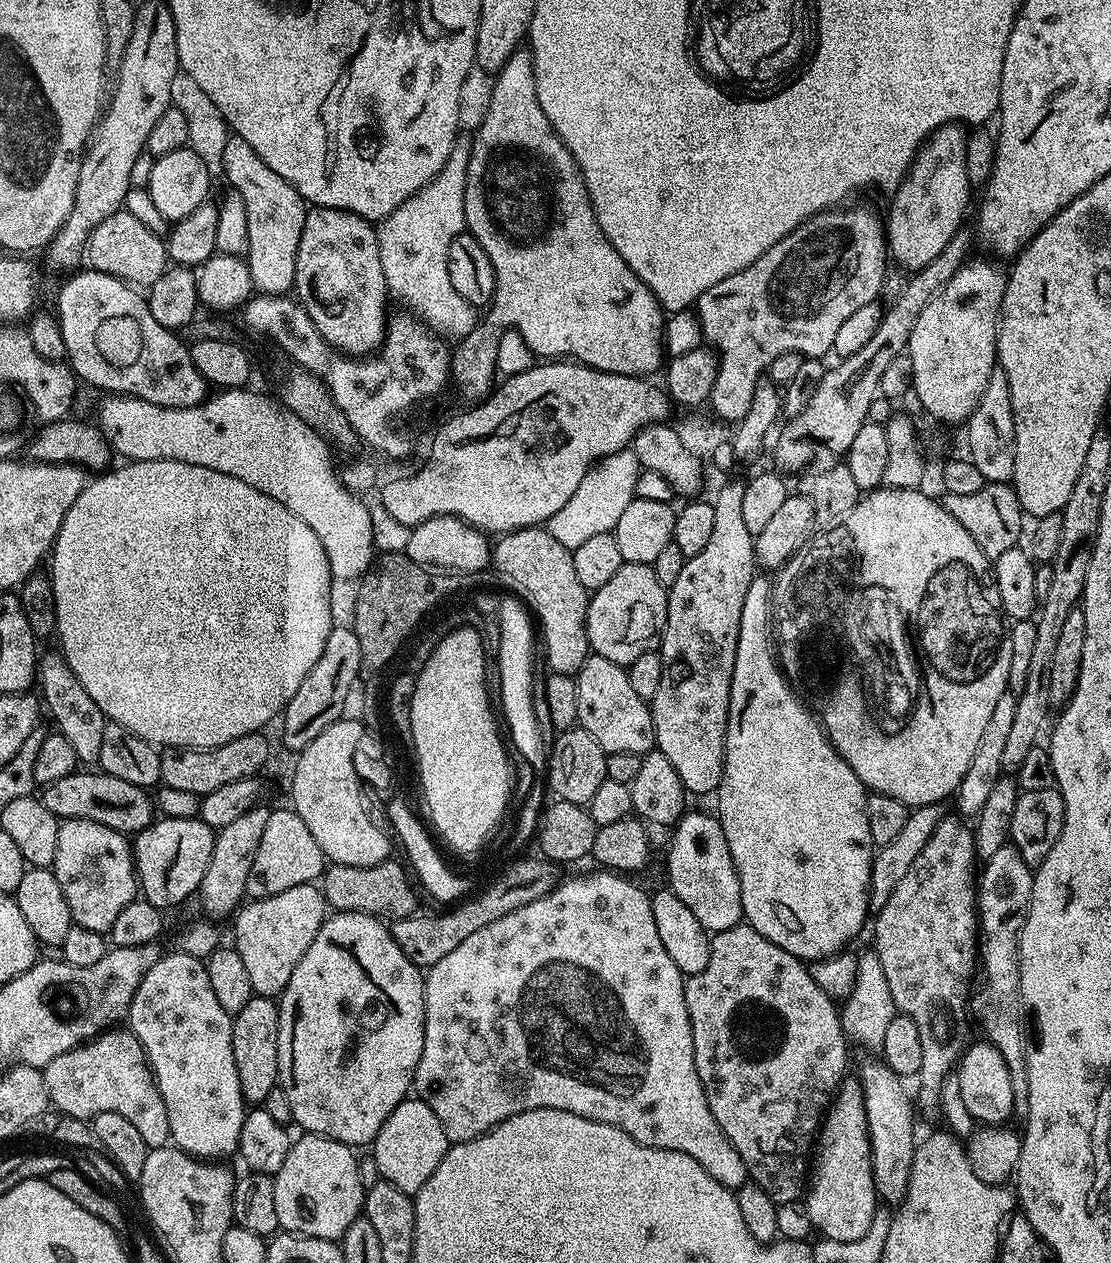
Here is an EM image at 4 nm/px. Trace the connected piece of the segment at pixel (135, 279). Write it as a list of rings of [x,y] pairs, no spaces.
[[[119,210],[100,222],[89,234],[86,260],[92,263],[89,265],[95,271],[116,276],[129,286],[151,286],[165,272],[170,259],[165,241],[157,233],[138,222],[134,214]]]

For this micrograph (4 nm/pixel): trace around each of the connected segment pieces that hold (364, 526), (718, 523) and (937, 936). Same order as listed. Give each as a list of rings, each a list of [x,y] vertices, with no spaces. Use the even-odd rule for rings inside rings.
[[[230,388],[227,390],[217,391],[217,396],[209,395],[203,402],[190,406],[189,408],[164,408],[160,404],[144,401],[142,399],[125,398],[123,395],[113,395],[100,408],[100,420],[98,427],[100,432],[105,436],[105,440],[111,445],[111,451],[118,457],[125,456],[125,461],[134,460],[177,460],[178,462],[186,462],[194,466],[206,466],[206,470],[218,470],[218,474],[230,474],[230,478],[238,478],[238,482],[246,482],[246,486],[254,486],[254,490],[262,490],[262,494],[266,494],[270,498],[274,498],[274,502],[282,502],[282,506],[286,506],[286,510],[290,510],[290,514],[298,514],[298,518],[302,518],[302,522],[306,522],[306,526],[310,526],[310,530],[314,530],[314,534],[318,534],[318,542],[322,542],[322,550],[326,550],[326,558],[332,572],[333,579],[353,580],[359,579],[372,567],[374,563],[374,555],[377,551],[374,542],[374,526],[372,525],[372,508],[364,505],[360,501],[361,497],[357,493],[351,492],[344,485],[343,479],[332,469],[332,462],[328,454],[327,448],[324,446],[323,440],[320,438],[321,433],[317,431],[311,424],[302,421],[296,415],[285,410],[279,403],[271,404],[264,396],[259,396],[256,392],[248,392],[244,388]]]
[[[734,479],[726,483],[712,498],[714,504],[714,525],[713,533],[706,542],[706,547],[701,553],[689,557],[682,566],[682,574],[674,582],[674,586],[668,589],[668,613],[666,614],[666,626],[664,633],[660,635],[659,654],[662,658],[662,686],[658,686],[658,694],[650,702],[652,709],[652,721],[656,731],[656,748],[662,754],[666,754],[666,759],[670,761],[670,766],[682,778],[685,789],[692,792],[712,792],[715,793],[720,787],[722,770],[724,769],[724,739],[728,729],[728,707],[730,706],[730,686],[732,685],[732,675],[734,674],[734,658],[736,657],[736,647],[738,646],[738,626],[742,622],[742,602],[746,602],[746,590],[750,590],[750,582],[758,574],[756,563],[755,537],[752,537],[746,529],[746,522],[743,521],[743,495],[745,494],[745,479]]]
[[[956,820],[940,821],[930,842],[922,846],[922,854],[914,858],[902,882],[894,886],[894,894],[886,898],[886,906],[875,913],[874,951],[881,960],[897,1013],[909,1016],[922,1034],[920,1104],[933,1110],[939,1109],[944,1081],[962,1052],[961,1046],[948,1044],[948,1039],[956,1019],[965,1015],[968,983],[973,983],[978,968],[978,913],[973,889],[968,889],[968,875],[978,857],[972,832]]]

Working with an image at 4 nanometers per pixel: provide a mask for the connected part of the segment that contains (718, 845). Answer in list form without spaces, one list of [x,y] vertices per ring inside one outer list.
[[[688,810],[676,821],[674,831],[668,844],[667,887],[686,902],[694,918],[698,918],[710,934],[730,930],[730,926],[741,923],[744,911],[740,883],[719,819],[715,815]]]

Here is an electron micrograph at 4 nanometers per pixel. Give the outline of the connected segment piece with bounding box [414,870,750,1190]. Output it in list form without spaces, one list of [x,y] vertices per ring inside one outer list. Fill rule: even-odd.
[[[607,870],[595,871],[585,876],[572,876],[569,880],[561,879],[542,898],[514,909],[488,926],[482,926],[482,930],[475,931],[470,938],[454,946],[454,950],[450,950],[442,962],[427,969],[424,976],[424,1045],[422,1058],[416,1067],[415,1091],[419,1099],[427,1102],[430,1110],[438,1114],[438,1122],[442,1122],[442,1130],[446,1130],[446,1138],[452,1144],[478,1138],[514,1114],[553,1108],[573,1112],[587,1120],[596,1120],[599,1124],[612,1124],[630,1134],[630,1138],[642,1146],[690,1154],[690,1158],[697,1160],[702,1170],[714,1178],[714,1182],[723,1188],[741,1188],[749,1183],[750,1177],[738,1150],[734,1150],[714,1114],[710,1114],[704,1087],[694,1066],[694,1038],[684,997],[686,977],[678,970],[678,966],[674,966],[670,954],[666,954],[658,938],[649,893],[631,884],[627,875]]]

